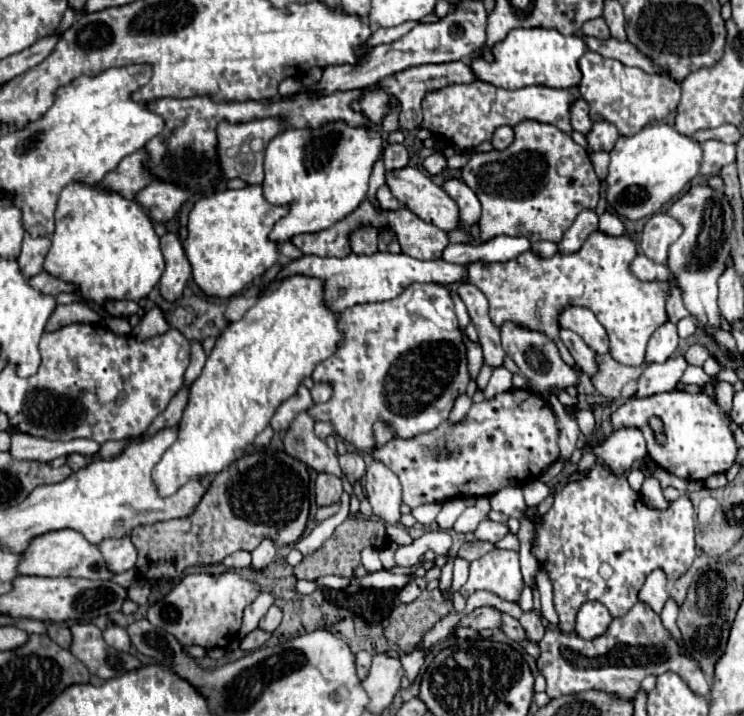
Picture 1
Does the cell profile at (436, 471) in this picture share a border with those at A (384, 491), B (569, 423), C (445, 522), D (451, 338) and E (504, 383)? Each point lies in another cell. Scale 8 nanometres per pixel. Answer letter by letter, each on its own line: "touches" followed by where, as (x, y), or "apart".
A: touches (395, 476)
B: touches (556, 425)
C: touches (453, 498)
D: touches (421, 434)
E: touches (498, 394)

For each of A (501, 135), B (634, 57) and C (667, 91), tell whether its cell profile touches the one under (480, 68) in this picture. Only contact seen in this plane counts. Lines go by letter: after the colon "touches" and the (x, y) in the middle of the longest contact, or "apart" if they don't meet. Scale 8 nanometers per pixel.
A: apart
B: touches (583, 41)
C: touches (579, 69)

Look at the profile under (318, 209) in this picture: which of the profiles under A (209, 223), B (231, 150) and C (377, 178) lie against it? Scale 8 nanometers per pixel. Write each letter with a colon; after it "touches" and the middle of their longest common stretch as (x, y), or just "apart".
A: touches (278, 220)
B: touches (264, 154)
C: touches (370, 174)

